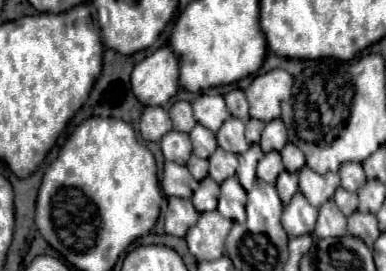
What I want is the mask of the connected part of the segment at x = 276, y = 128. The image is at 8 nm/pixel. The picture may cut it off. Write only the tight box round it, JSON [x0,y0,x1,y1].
[260,121,288,153]

